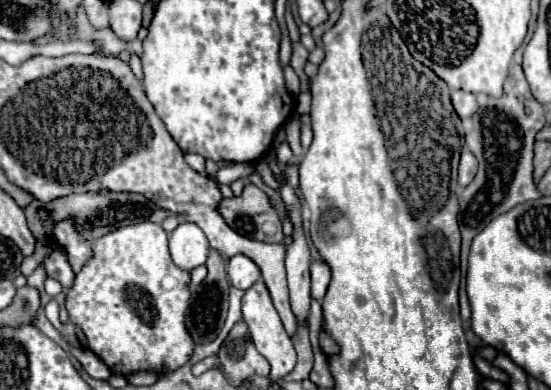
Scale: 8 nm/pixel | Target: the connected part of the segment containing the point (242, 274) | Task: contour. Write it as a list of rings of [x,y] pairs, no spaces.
[[[237,254],[237,256],[229,258],[227,272],[231,276],[233,286],[241,288],[241,290],[247,290],[249,286],[253,286],[261,276],[259,266],[251,258],[247,258],[245,254]]]

